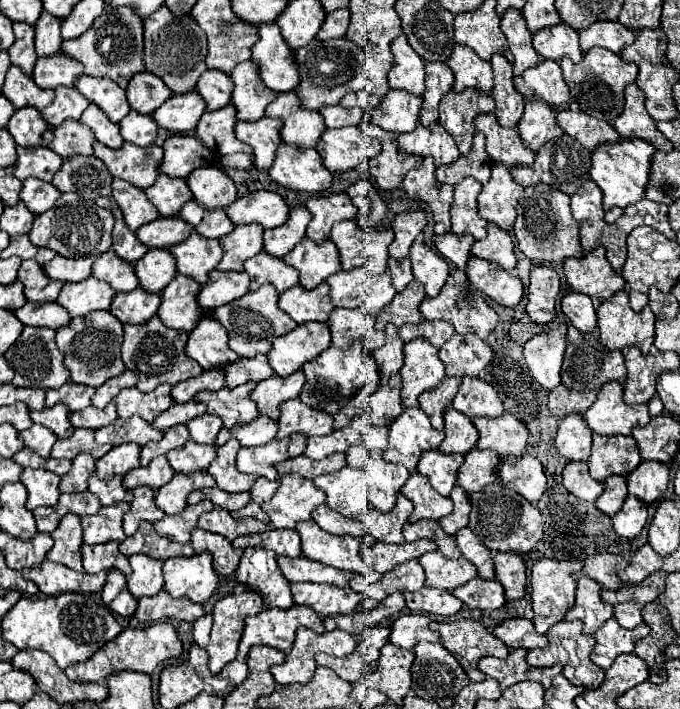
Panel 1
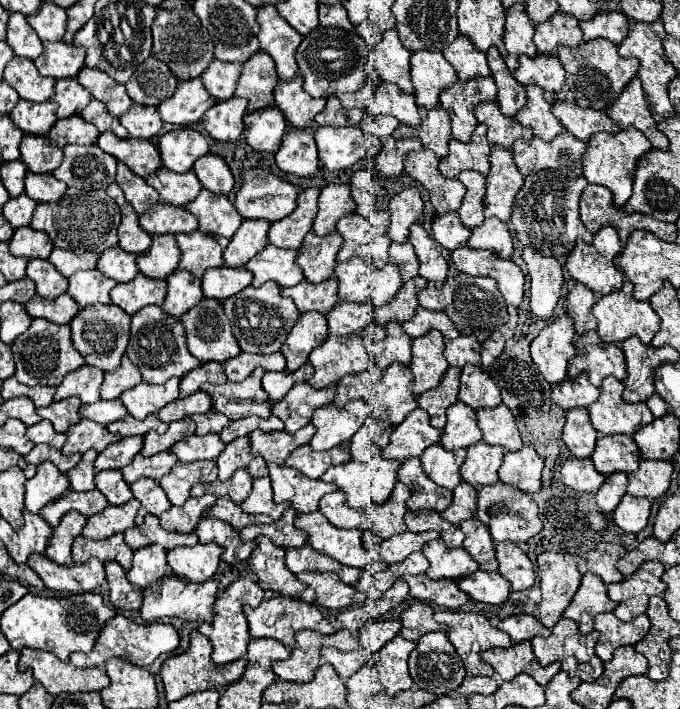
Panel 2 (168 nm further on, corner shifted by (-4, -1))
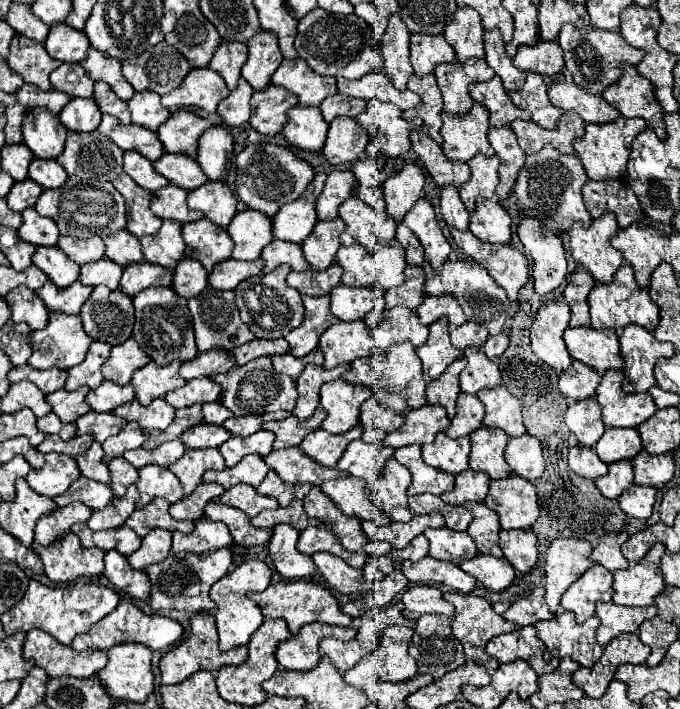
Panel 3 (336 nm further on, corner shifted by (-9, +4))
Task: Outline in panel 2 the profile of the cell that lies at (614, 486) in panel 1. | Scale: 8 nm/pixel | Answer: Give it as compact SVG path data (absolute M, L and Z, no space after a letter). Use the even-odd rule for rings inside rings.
M611 473L611 475L607 475L607 479L605 479L605 483L601 485L601 489L597 491L597 505L599 505L599 509L603 511L603 513L611 513L617 505L619 505L619 501L621 501L621 497L627 493L627 475L625 473Z

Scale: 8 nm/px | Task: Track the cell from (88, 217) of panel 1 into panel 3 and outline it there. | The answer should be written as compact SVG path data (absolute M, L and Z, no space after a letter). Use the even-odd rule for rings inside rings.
M70 176L58 190L44 190L38 198L36 212L52 218L58 224L62 236L74 236L80 240L88 240L92 236L100 236L104 240L112 232L118 232L126 226L126 204L112 182L90 184L76 180L76 176Z

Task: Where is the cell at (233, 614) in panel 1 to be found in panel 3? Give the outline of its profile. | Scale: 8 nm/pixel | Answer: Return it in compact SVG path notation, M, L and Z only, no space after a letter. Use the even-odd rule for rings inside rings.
M248 560L210 588L210 598L216 602L216 626L218 626L218 638L220 638L222 652L238 648L238 646L246 646L252 634L260 628L260 624L264 622L262 612L258 612L258 606L246 594L250 590L264 592L270 586L270 580L272 580L272 572L264 562Z

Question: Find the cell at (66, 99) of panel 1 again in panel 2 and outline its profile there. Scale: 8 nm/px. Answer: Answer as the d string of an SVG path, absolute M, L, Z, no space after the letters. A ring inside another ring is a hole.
M65 79L65 81L57 81L55 83L55 93L51 97L51 101L59 103L57 115L63 117L71 117L71 115L79 115L87 103L91 99L91 93L75 79Z

